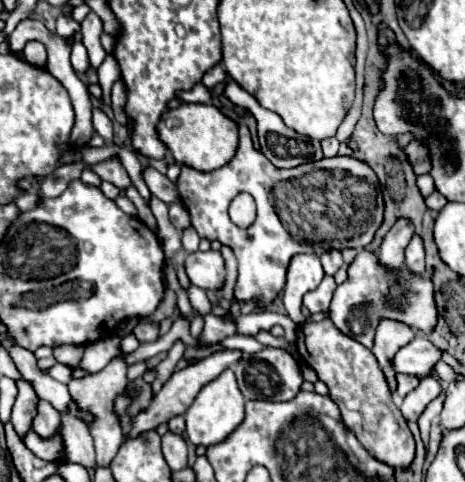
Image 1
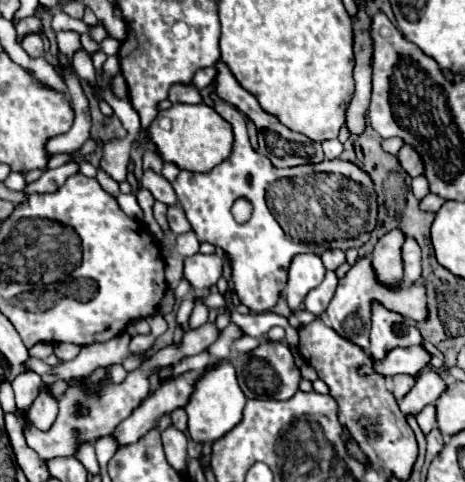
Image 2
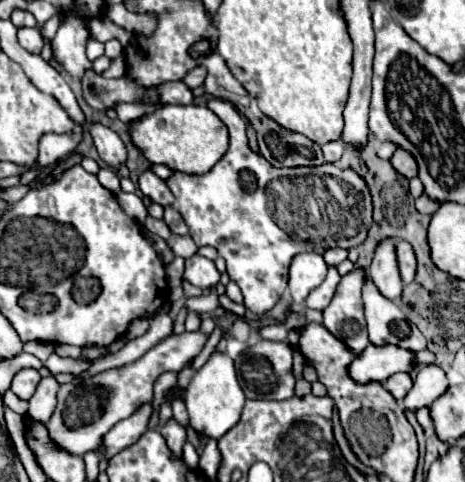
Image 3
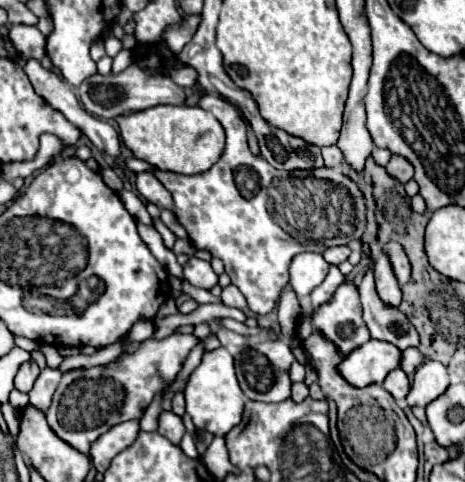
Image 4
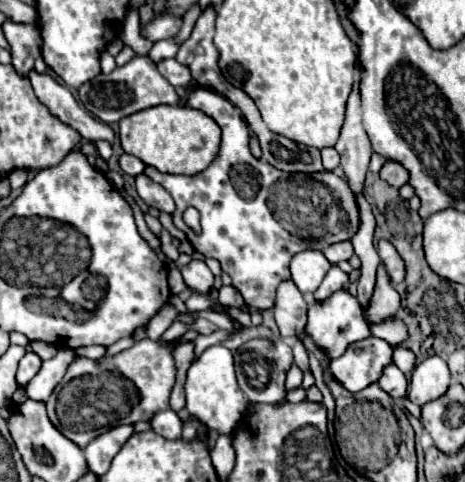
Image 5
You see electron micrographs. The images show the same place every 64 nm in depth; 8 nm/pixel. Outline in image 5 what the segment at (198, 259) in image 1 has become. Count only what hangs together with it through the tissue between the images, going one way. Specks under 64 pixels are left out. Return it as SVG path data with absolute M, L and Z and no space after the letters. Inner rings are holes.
M192 260L180 272L184 276L186 286L192 288L192 290L208 292L214 286L214 274L210 272L210 268L206 266L206 262L202 262L202 260Z

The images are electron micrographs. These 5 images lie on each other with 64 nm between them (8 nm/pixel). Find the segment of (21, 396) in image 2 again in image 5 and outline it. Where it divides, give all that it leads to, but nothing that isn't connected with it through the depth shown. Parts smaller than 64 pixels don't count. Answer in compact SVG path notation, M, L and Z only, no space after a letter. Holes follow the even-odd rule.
M28 352L28 354L20 360L18 374L16 374L16 382L18 382L20 388L26 388L26 384L38 374L40 364L42 364L42 362L40 362L38 354L34 354L34 352Z

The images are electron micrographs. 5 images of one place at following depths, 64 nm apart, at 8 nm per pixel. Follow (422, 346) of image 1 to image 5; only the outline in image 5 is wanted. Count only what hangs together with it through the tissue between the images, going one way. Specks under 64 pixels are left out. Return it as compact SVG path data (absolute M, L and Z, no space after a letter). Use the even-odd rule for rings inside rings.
M366 338L352 344L344 356L330 360L330 376L350 392L364 390L380 380L382 370L392 364L394 348L380 338Z

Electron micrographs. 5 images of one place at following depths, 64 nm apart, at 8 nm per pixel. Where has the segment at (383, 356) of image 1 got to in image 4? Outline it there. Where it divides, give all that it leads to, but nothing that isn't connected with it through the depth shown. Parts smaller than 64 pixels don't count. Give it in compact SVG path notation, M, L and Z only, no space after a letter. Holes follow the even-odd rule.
M372 270L366 272L358 290L360 290L364 322L370 330L370 338L390 342L398 348L410 348L410 346L420 344L420 336L416 332L416 328L408 322L408 318L396 306L390 306L380 300L380 296L374 288Z

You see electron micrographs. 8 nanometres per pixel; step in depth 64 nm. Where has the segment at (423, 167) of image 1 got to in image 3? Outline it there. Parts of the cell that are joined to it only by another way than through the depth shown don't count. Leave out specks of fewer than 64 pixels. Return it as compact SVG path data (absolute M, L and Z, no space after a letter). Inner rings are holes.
M398 148L392 156L392 166L406 178L414 178L418 174L418 164L414 160L414 156L410 152L406 152L404 148Z

